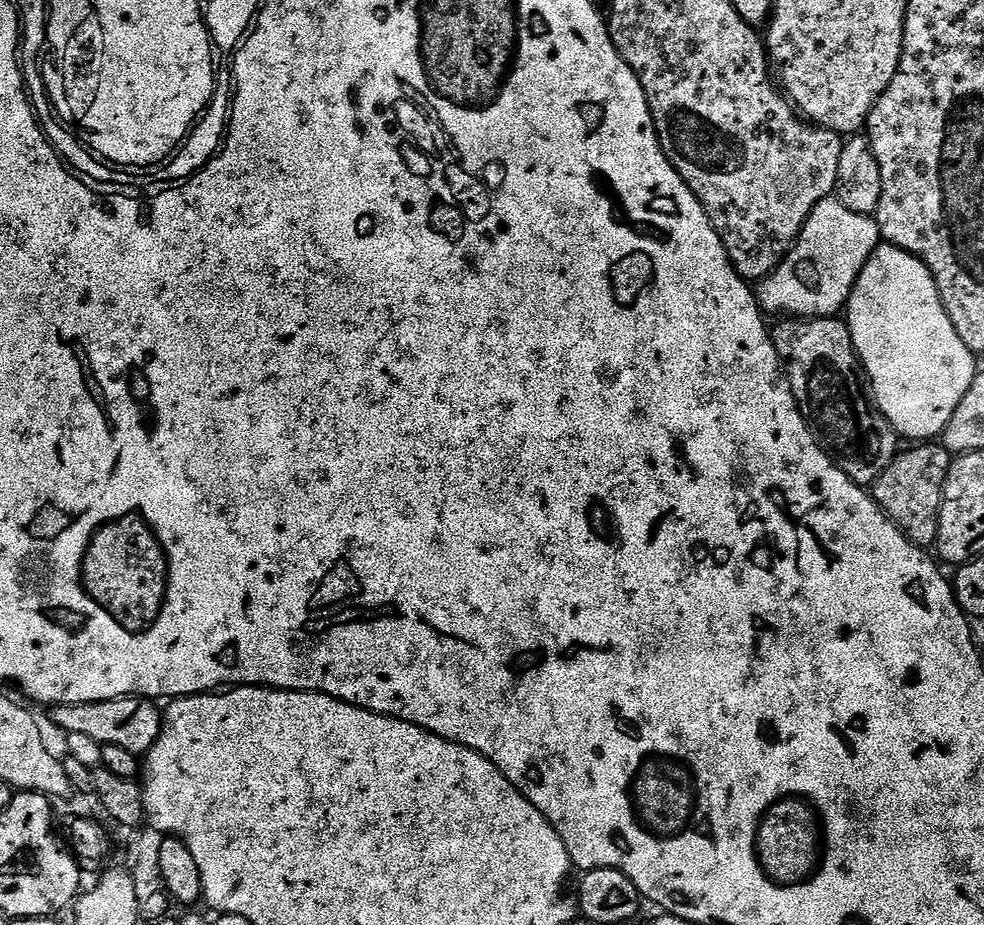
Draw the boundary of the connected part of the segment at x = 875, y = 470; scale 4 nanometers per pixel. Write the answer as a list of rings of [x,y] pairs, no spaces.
[[[831,316],[781,320],[784,321],[777,328],[773,327],[770,335],[777,352],[780,353],[784,374],[790,382],[792,393],[798,402],[804,420],[816,433],[824,451],[836,461],[836,465],[855,484],[861,486],[875,484],[876,479],[884,473],[886,466],[890,466],[890,462],[898,454],[898,449],[901,447],[899,444],[902,444],[902,440],[893,430],[892,423],[881,412],[874,410],[873,401],[870,399],[865,381],[862,379],[860,357],[856,355],[856,347],[847,323],[843,319]]]

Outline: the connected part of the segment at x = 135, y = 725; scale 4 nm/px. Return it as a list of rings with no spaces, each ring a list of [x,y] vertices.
[[[119,696],[85,704],[57,704],[51,709],[52,720],[67,735],[84,734],[98,745],[122,746],[143,757],[158,742],[164,728],[162,708],[146,696]]]

